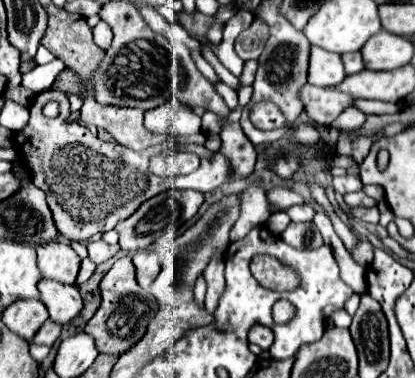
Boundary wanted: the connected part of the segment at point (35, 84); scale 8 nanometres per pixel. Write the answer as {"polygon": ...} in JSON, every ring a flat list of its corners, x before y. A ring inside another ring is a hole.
{"polygon":[[57,58,45,65,37,65,32,71,22,76,21,84,35,93,40,93,51,87,55,77,64,68,64,63]]}

